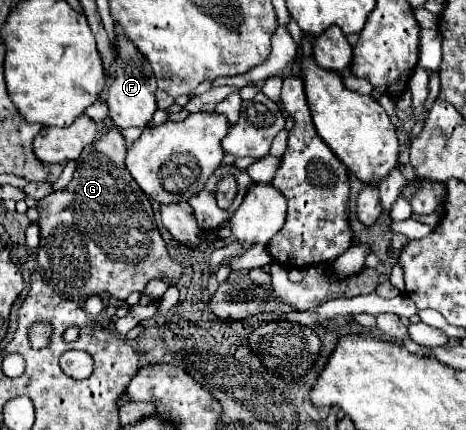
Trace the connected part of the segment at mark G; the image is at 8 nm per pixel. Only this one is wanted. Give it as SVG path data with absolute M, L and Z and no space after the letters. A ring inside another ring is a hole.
M107 127L85 151L81 153L81 159L77 159L77 167L73 173L73 179L67 187L49 193L47 197L37 201L39 211L39 227L41 227L41 243L37 253L37 263L45 271L47 279L55 285L55 289L65 297L91 297L91 295L103 295L109 293L117 299L127 299L133 291L143 291L143 287L151 279L167 279L177 281L183 275L181 261L173 259L169 255L169 249L155 225L151 201L147 195L137 187L135 179L129 175L125 167L125 153L127 143L125 137L117 127ZM89 215L119 215L121 219L115 221L113 217L101 225L95 223L91 227Z

